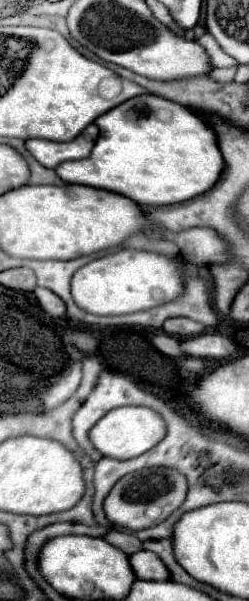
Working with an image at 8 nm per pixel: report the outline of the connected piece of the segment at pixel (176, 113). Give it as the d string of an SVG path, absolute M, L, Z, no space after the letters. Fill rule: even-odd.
M142 94L96 120L100 136L86 160L64 162L56 174L66 184L84 184L130 196L138 204L166 206L196 198L216 184L224 158L216 132L204 118L168 98Z

